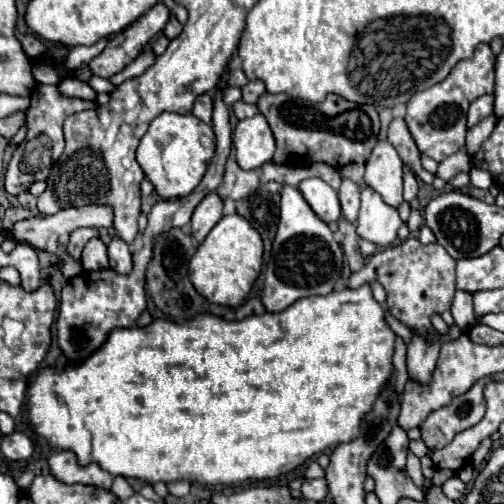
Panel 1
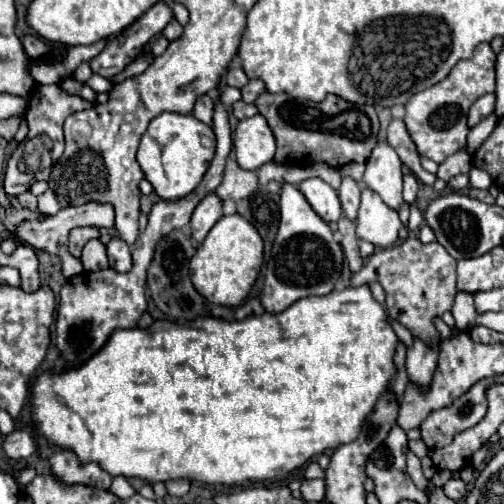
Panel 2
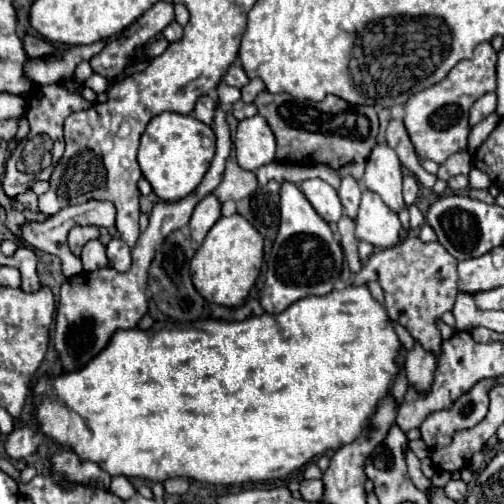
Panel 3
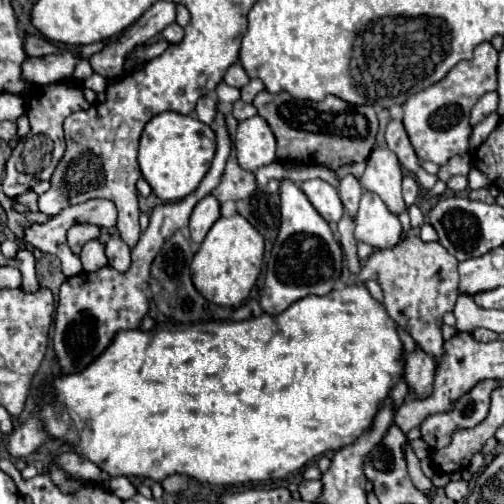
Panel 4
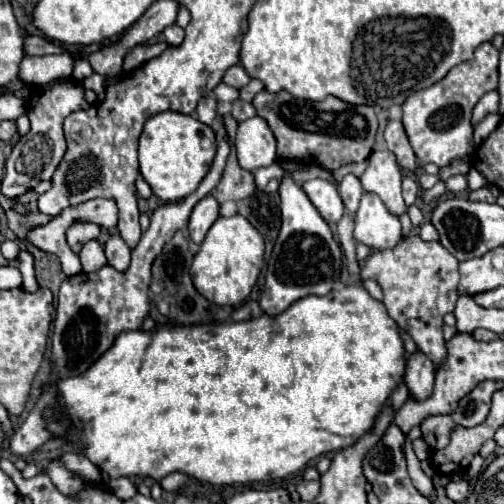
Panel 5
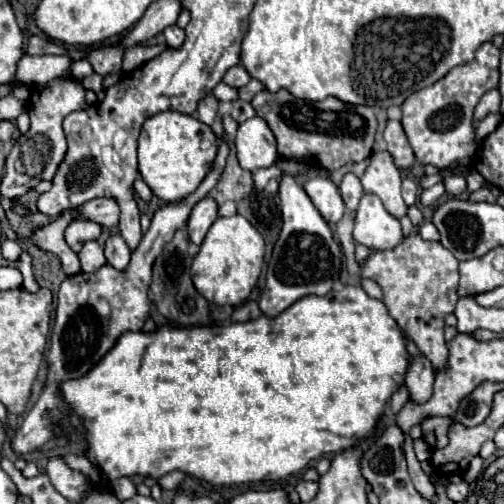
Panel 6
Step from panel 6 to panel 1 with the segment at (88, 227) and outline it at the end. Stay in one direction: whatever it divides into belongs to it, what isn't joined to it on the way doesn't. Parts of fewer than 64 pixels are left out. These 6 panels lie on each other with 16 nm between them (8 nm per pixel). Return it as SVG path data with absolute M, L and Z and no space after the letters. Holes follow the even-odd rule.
M76 228L72 230L70 234L70 242L68 242L68 252L80 260L80 254L82 254L82 248L84 244L90 240L90 238L96 238L98 236L98 230L96 228Z

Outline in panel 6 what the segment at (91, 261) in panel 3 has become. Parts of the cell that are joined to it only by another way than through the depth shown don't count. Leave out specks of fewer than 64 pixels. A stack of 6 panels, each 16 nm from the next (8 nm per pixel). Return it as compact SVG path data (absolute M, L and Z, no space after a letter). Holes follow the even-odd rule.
M94 240L86 242L82 246L82 250L78 252L78 258L80 258L80 264L82 264L82 272L96 272L100 266L106 264L102 246L98 242L94 242Z

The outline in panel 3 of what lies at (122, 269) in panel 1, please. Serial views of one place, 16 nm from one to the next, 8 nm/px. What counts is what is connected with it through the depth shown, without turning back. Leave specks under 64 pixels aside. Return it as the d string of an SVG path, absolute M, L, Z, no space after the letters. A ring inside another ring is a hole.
M112 236L112 240L106 244L106 256L112 268L118 272L128 272L130 270L130 248L120 236Z

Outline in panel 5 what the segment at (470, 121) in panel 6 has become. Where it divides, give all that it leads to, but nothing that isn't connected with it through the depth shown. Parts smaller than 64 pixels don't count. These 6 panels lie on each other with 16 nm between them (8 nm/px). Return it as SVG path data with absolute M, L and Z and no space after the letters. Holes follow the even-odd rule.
M484 42L474 52L474 60L454 66L436 84L408 96L408 100L402 104L402 112L404 112L402 124L418 162L422 164L432 162L438 168L442 168L456 158L466 160L474 154L476 146L472 144L472 136L474 136L472 108L488 90L498 88L498 56L500 52L490 42ZM432 118L434 118L434 128L430 126Z

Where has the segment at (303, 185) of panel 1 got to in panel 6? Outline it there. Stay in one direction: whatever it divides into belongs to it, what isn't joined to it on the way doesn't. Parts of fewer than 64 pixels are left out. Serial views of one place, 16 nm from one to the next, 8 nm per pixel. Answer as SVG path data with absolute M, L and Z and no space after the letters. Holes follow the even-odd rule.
M322 176L310 178L306 180L304 190L326 222L338 222L344 216L346 212L344 200L338 192L338 186L330 178L322 178Z

